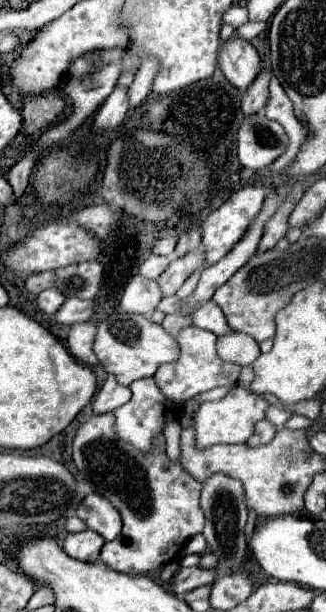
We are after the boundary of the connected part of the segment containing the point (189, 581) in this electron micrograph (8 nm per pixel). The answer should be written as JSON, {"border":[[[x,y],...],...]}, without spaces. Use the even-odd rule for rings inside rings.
{"border":[[[181,568],[175,578],[171,580],[171,588],[177,596],[183,596],[185,592],[193,590],[193,588],[199,588],[199,586],[205,586],[205,584],[211,584],[215,580],[215,570],[207,570],[207,568]]]}

